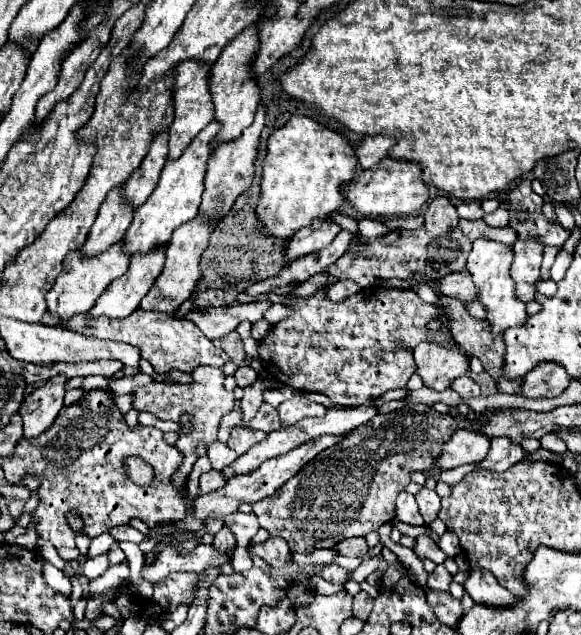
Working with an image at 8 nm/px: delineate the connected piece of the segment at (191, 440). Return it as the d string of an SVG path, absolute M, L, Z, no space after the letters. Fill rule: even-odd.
M198 366L192 370L192 382L190 384L166 384L166 382L152 382L148 386L136 388L134 392L134 408L140 412L150 412L156 414L162 420L174 420L180 422L180 414L188 412L192 416L192 424L194 428L188 430L180 430L180 440L176 444L176 448L182 452L184 460L180 464L180 468L174 472L172 484L180 486L186 482L194 462L196 462L196 444L198 442L206 442L212 444L216 440L216 432L218 432L218 424L222 414L230 412L234 406L234 394L230 390L224 388L224 372L220 368L212 368L212 366Z

